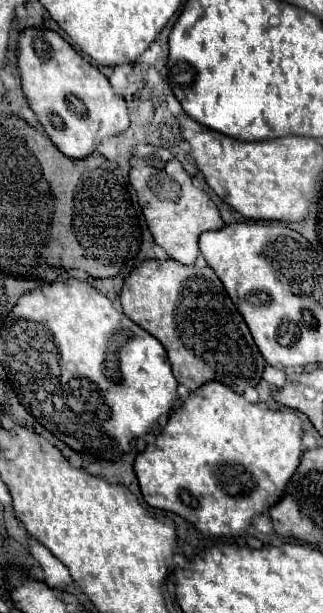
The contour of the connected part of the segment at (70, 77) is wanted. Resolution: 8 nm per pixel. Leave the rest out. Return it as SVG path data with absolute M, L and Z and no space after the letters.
M37 27L23 29L19 35L19 43L17 43L17 67L19 67L23 93L29 101L29 107L37 115L47 137L67 157L83 159L91 153L97 153L97 145L105 137L119 135L121 131L129 127L129 113L127 113L125 99L119 97L113 91L109 79L97 67L85 61L59 33L49 31L49 29L37 29Z

